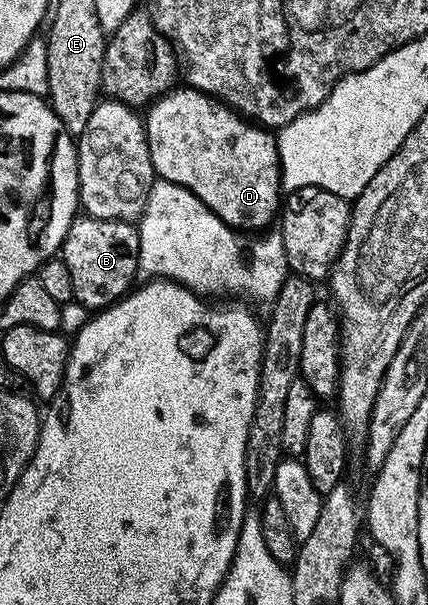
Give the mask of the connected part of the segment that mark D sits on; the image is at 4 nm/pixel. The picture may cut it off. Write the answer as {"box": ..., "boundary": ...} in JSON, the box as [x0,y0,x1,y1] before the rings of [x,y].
{"box":[144,86,282,234],"boundary":[[[191,86],[180,87],[157,97],[147,107],[144,116],[153,173],[159,179],[189,188],[209,210],[218,214],[218,218],[232,228],[248,234],[267,229],[271,225],[268,223],[277,219],[282,204],[282,177],[276,136],[269,129],[248,121],[216,97]]]}

